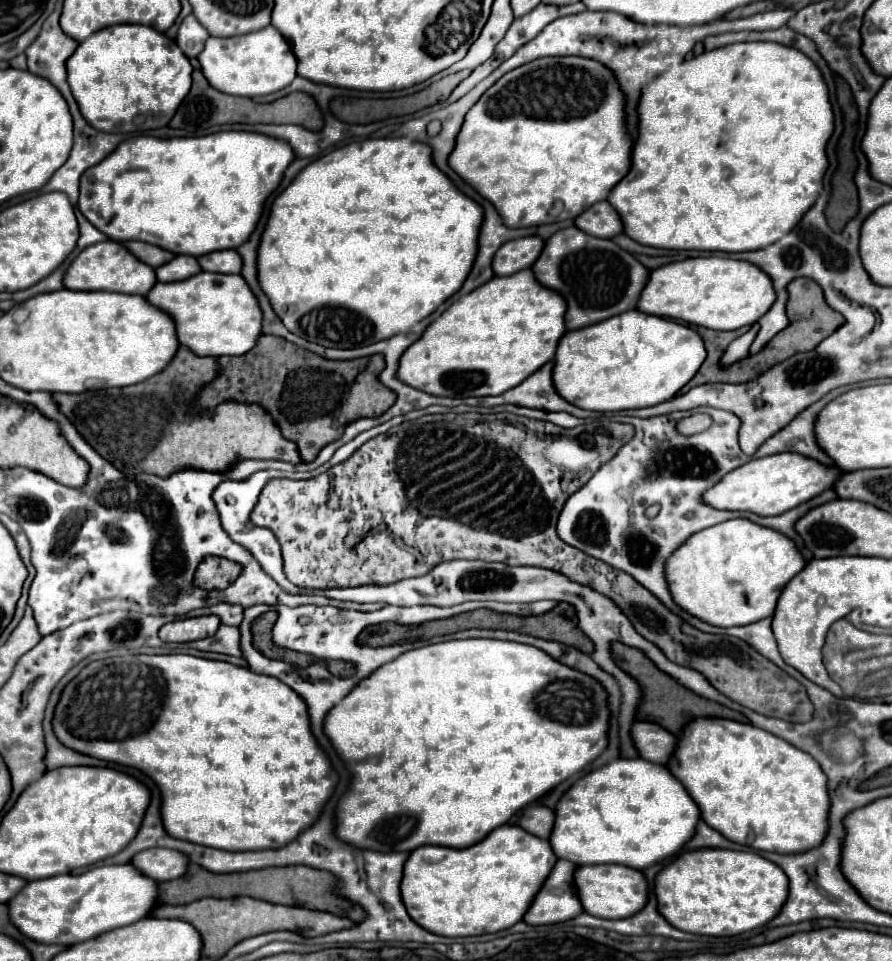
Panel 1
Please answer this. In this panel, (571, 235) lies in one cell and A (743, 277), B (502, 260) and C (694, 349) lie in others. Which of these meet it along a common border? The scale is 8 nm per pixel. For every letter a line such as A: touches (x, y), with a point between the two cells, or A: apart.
A: touches (642, 290)
B: touches (539, 255)
C: touches (602, 320)

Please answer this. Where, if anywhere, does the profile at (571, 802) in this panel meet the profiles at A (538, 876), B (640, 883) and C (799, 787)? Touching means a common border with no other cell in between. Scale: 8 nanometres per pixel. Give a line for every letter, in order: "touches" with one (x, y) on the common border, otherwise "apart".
A: touches (552, 850)
B: touches (612, 863)
C: touches (686, 790)

